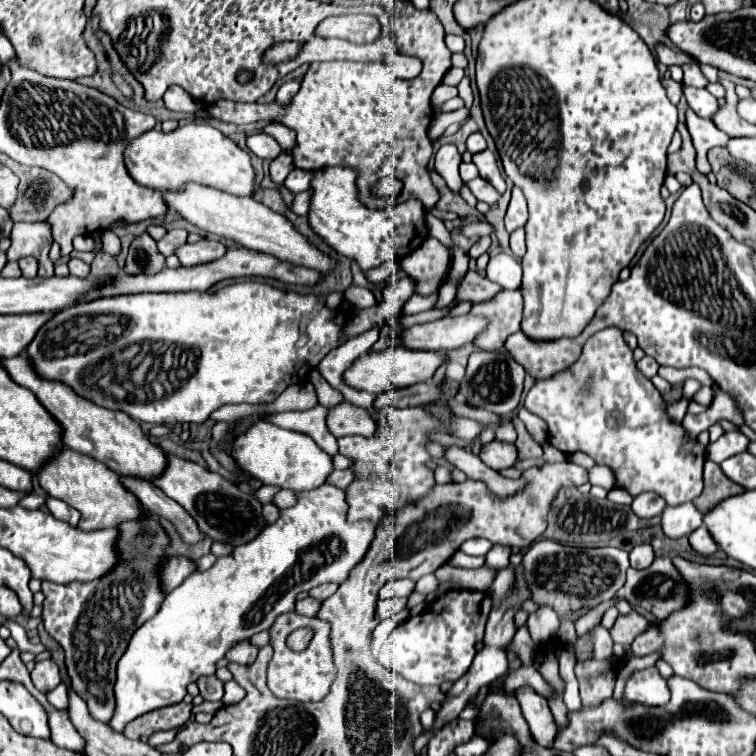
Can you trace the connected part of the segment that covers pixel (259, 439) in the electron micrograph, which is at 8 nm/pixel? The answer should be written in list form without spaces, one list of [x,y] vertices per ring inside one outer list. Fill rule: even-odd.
[[[256,422],[238,434],[232,444],[232,458],[262,484],[274,484],[298,492],[322,486],[326,476],[332,472],[332,458],[310,436],[268,422]]]

